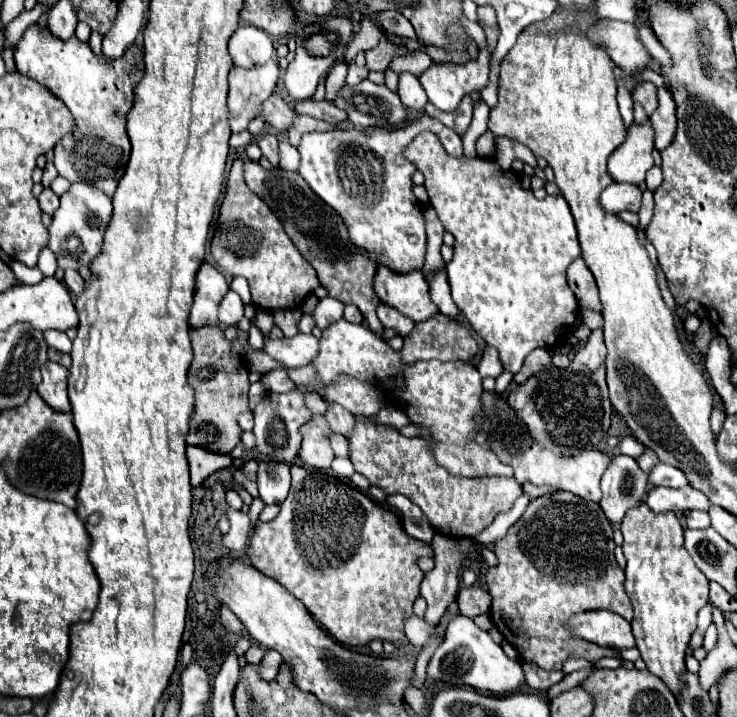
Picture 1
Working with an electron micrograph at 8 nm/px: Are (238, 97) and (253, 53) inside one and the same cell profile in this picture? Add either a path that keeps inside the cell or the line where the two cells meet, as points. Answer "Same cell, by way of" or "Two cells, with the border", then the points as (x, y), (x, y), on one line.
Two cells, with the border (233, 65), (239, 65), (243, 68), (257, 67), (261, 64), (267, 63), (272, 57), (276, 56)

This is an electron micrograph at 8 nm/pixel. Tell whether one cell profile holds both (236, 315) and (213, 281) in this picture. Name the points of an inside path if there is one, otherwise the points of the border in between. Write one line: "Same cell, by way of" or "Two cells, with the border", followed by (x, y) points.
Two cells, with the border (219, 324), (217, 308), (220, 304), (220, 301), (224, 298), (224, 295), (226, 295), (226, 293), (229, 290)

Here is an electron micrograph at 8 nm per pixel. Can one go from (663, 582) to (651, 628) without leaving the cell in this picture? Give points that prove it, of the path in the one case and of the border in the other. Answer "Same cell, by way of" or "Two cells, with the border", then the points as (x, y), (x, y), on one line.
Same cell, by way of (662, 605)

